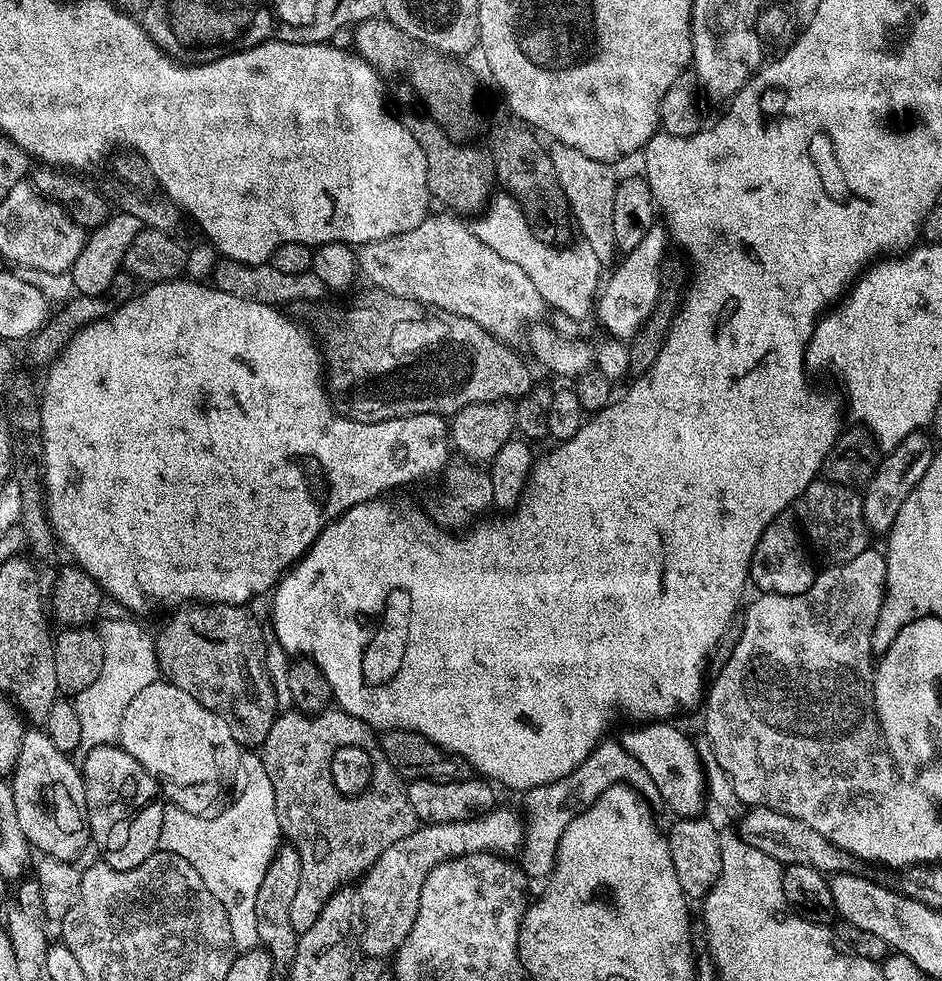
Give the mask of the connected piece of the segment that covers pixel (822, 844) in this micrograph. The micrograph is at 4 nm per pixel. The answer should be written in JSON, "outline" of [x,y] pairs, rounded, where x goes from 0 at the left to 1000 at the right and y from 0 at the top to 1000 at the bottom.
{"outline":[[[798,822],[785,833],[783,839],[786,839],[783,851],[805,866],[809,866],[811,871],[817,871],[817,875],[822,875],[827,881],[860,883],[876,891],[898,889],[906,884],[903,882],[907,881],[906,874],[885,858],[873,854],[873,850],[868,850],[864,842],[856,842],[856,838],[839,834],[826,826]]]}

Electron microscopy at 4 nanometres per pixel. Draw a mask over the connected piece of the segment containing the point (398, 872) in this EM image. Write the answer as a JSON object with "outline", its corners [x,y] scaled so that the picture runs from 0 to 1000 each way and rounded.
{"outline":[[[528,822],[502,836],[450,840],[443,842],[439,850],[427,854],[427,858],[418,858],[418,862],[411,864],[381,898],[380,930],[386,933],[386,955],[382,958],[385,973],[412,977],[431,960],[435,944],[439,944],[439,936],[444,934],[448,899],[452,899],[452,891],[456,891],[463,881],[504,869],[520,867],[536,875],[542,874],[542,869],[551,870],[556,863],[556,836],[549,825],[548,828]]]}

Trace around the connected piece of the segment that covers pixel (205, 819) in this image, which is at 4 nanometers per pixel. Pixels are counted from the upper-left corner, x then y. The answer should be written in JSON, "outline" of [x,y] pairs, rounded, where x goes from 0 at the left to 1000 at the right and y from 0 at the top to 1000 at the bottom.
{"outline":[[[263,765],[255,772],[254,786],[259,791],[259,800],[251,811],[251,817],[235,830],[230,836],[224,836],[224,831],[211,831],[197,829],[184,822],[175,823],[172,830],[172,850],[170,851],[170,864],[175,869],[187,869],[206,887],[210,887],[214,899],[219,899],[219,907],[236,919],[240,932],[244,936],[244,952],[246,964],[251,970],[260,970],[273,965],[276,958],[273,949],[273,933],[270,932],[271,912],[278,902],[278,895],[282,891],[283,884],[292,873],[299,858],[297,839],[295,838],[295,826],[291,822],[291,801],[287,801],[287,789],[282,789],[282,781],[276,776],[271,766]]]}

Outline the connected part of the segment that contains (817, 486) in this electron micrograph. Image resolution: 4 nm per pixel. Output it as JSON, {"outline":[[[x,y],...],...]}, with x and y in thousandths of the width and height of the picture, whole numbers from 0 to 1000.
{"outline":[[[867,487],[860,495],[856,495],[852,504],[845,509],[843,525],[861,562],[879,571],[875,573],[880,576],[902,573],[902,569],[911,569],[911,565],[924,558],[917,533],[917,511],[912,501]]]}

